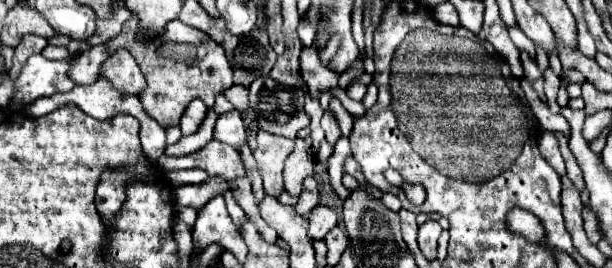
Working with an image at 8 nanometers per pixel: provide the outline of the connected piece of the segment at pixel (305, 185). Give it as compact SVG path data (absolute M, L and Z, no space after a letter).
M306 178L302 182L302 194L298 198L298 204L294 206L300 216L308 216L312 208L318 206L318 186L314 178Z

